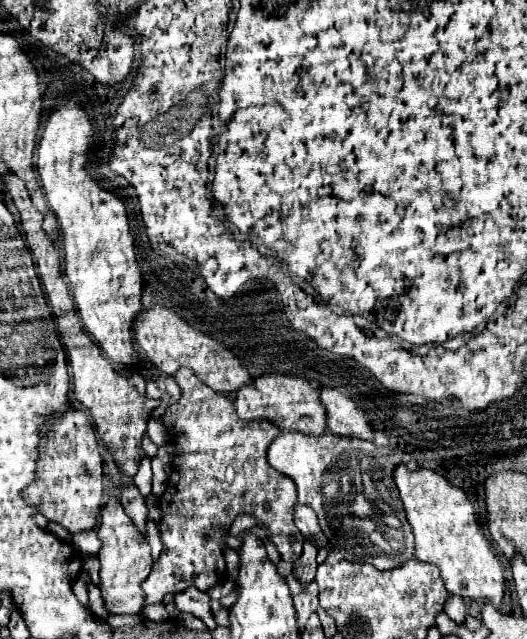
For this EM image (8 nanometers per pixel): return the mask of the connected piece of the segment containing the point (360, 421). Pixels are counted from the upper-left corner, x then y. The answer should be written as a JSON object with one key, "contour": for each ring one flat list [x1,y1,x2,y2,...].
{"contour":[[322,389,320,399,328,409,328,429,340,437,358,437,372,441,372,427,366,421,362,409,352,399,342,395,338,389]]}

